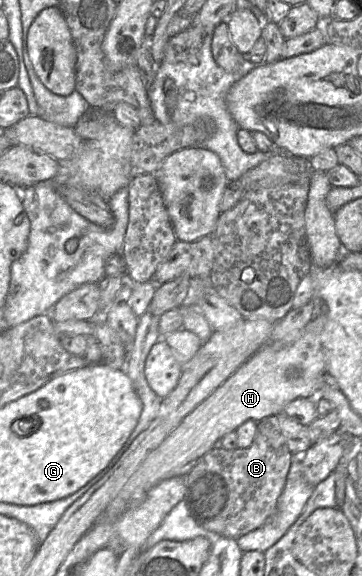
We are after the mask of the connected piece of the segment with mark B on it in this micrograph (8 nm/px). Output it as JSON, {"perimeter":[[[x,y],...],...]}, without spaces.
{"perimeter":[[[269,416],[257,423],[256,435],[248,448],[226,450],[222,447],[213,447],[185,476],[184,500],[191,516],[206,530],[235,540],[262,527],[275,513],[292,461],[292,453],[280,430],[278,416]]]}

